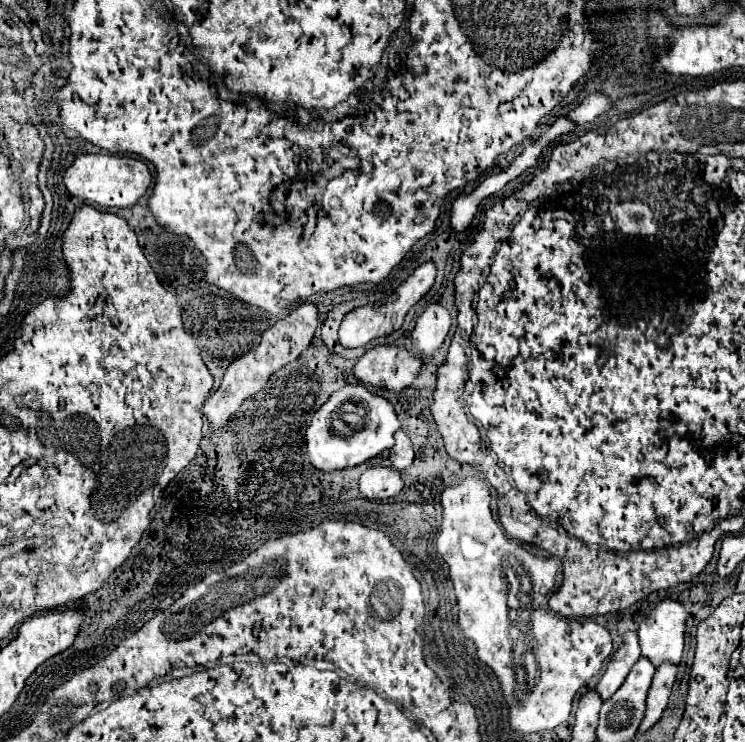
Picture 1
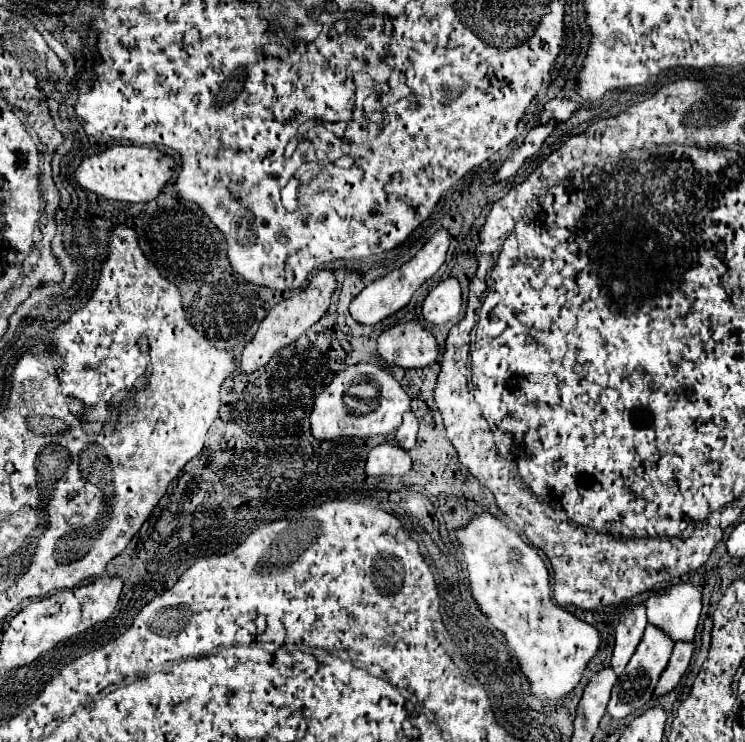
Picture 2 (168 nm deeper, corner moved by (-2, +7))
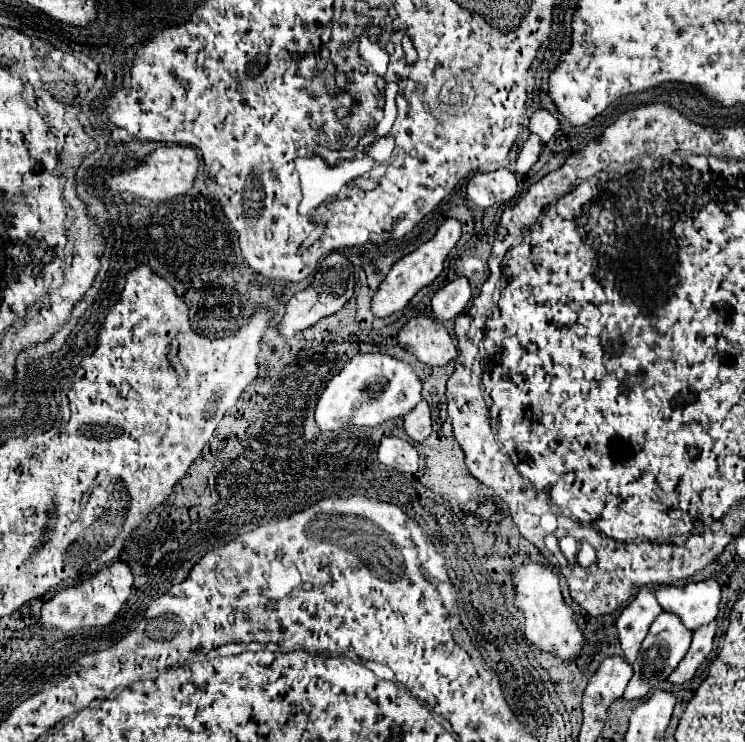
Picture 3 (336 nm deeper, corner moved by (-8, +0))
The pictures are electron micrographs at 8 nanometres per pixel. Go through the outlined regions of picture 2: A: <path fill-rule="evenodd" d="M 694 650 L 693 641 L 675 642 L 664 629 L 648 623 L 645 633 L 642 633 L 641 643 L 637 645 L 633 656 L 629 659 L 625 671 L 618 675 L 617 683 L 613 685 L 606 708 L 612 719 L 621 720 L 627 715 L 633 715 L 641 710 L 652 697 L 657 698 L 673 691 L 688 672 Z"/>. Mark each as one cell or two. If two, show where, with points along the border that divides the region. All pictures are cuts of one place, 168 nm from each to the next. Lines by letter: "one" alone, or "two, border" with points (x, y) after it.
A: two, border (675, 642), (668, 662), (656, 681), (653, 690), (654, 696)

